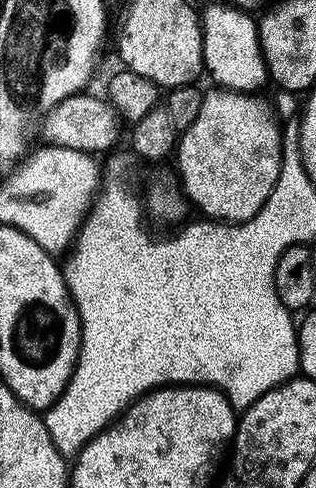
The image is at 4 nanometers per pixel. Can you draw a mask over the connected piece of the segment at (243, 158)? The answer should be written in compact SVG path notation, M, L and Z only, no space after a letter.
M216 87L215 92L208 91L197 113L197 122L189 130L181 133L177 141L179 172L177 179L181 191L192 205L203 211L204 217L216 222L238 222L253 218L275 189L279 180L279 171L283 161L283 133L275 109L262 100L262 95L246 92L231 92L227 88Z

